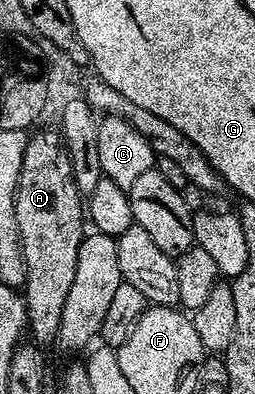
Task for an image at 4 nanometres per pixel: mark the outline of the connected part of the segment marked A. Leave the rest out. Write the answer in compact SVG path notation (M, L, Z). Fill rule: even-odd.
M55 130L43 131L47 132L32 131L28 135L16 190L17 226L20 227L20 242L27 267L27 325L29 336L32 336L30 339L39 346L54 345L58 341L61 310L65 310L65 298L69 295L69 286L73 286L73 274L77 274L77 254L85 235L85 208L73 178L73 166L67 157L67 149L63 147L63 137Z

